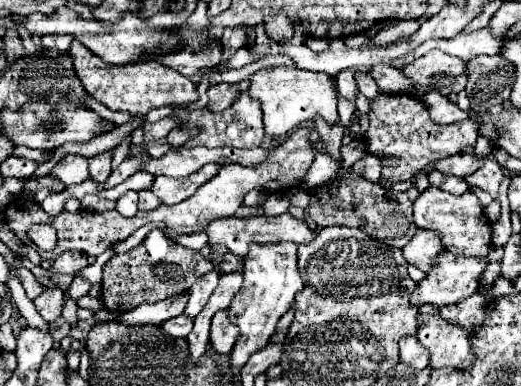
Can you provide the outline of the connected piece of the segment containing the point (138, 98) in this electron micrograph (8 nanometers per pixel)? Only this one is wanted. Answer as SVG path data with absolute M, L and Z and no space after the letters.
M79 40L71 42L71 48L67 54L73 58L73 70L75 70L77 78L81 80L83 88L109 110L119 110L119 112L129 112L133 116L141 116L153 108L189 104L199 98L197 86L189 78L163 66L159 60L145 60L145 62L121 64L121 66L103 64L103 60L99 60L99 56L95 56L95 54L87 52L87 48L83 48L83 44L79 44Z

